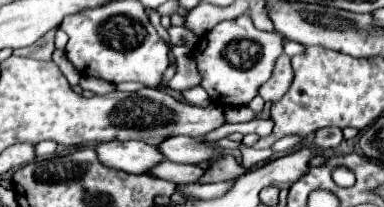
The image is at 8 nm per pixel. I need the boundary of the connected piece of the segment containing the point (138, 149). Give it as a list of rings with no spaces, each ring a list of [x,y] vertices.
[[[144,141],[98,143],[96,151],[102,163],[110,163],[110,167],[118,167],[130,173],[148,173],[150,169],[154,169],[158,163],[164,161],[160,149]]]

